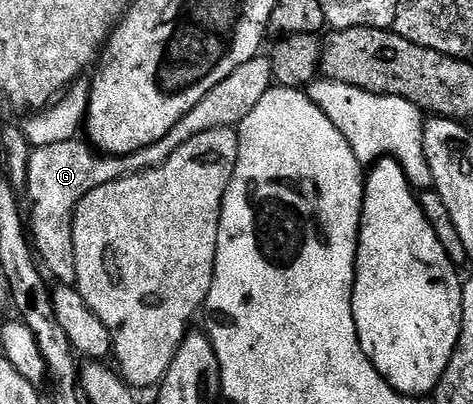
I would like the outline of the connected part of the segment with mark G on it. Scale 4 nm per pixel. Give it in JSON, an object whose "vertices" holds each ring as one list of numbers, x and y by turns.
{"vertices":[[258,55,240,65,231,75,227,75,227,79,223,79,223,83,219,83,219,87,207,91,207,95,203,95,203,99,199,99,199,103,195,103,195,107,191,107,191,111,187,111,187,115,183,115,183,119,179,119,179,123,175,123,175,127,171,127,171,131,167,131,167,135,163,135,163,139,151,143,146,149,129,153,126,157,97,155,93,161,94,150,81,139,51,143,51,147,34,148,29,155,29,171,26,175,24,192,29,195,29,201,27,197,27,229,31,234,31,244,44,272,54,282,76,286,73,213,77,210,78,203,91,190,95,187,103,187,112,181,129,177,133,173,146,173,149,169,159,167,164,161,171,159,171,155,175,155,175,151,179,151,179,147,183,147,183,143,187,143,195,135,203,135,203,131,232,129,240,126,241,121,247,119,247,115,251,115,251,111,255,111,255,103,259,103,259,99,263,99,263,95,267,95,267,91,274,88,274,85,272,60,268,56]]}

